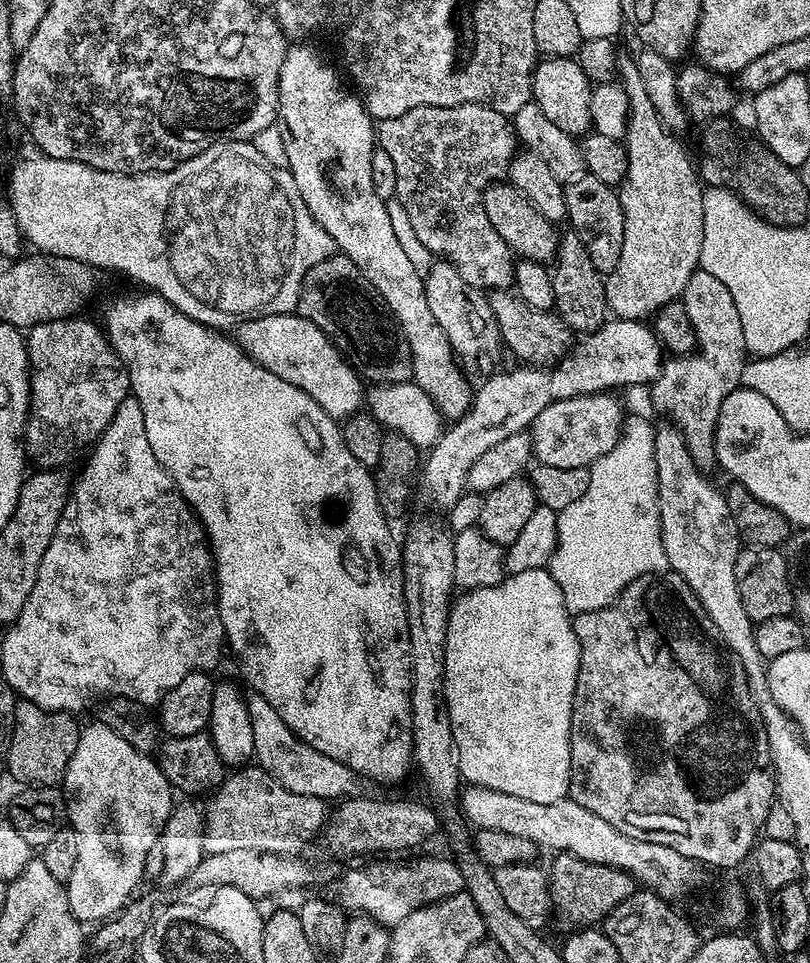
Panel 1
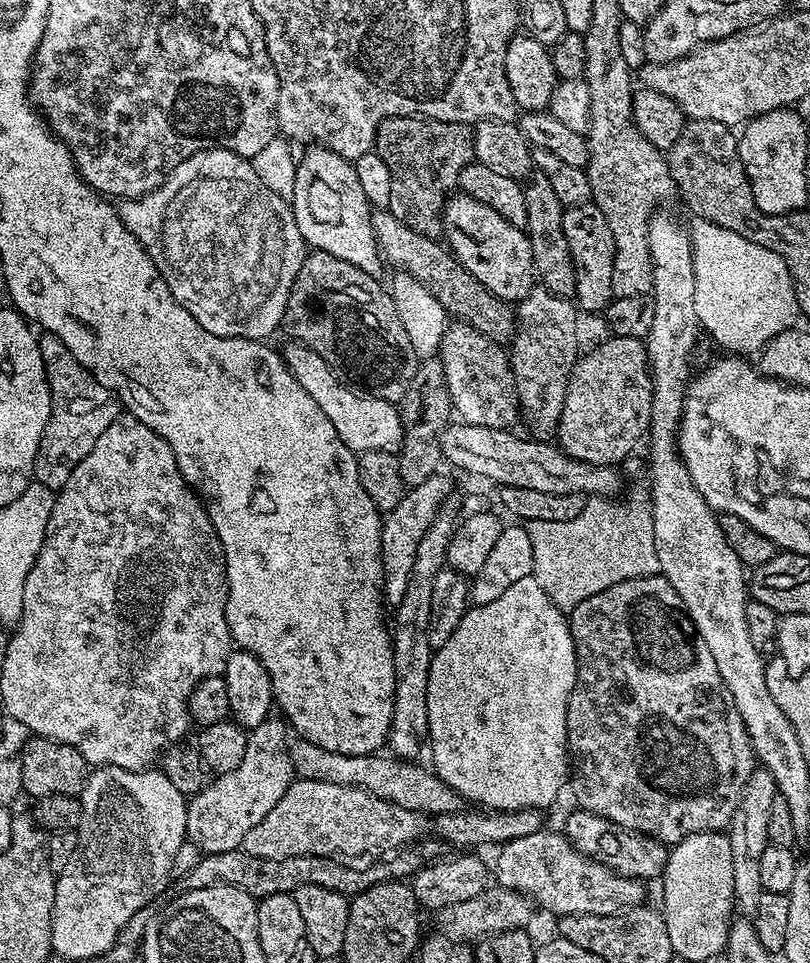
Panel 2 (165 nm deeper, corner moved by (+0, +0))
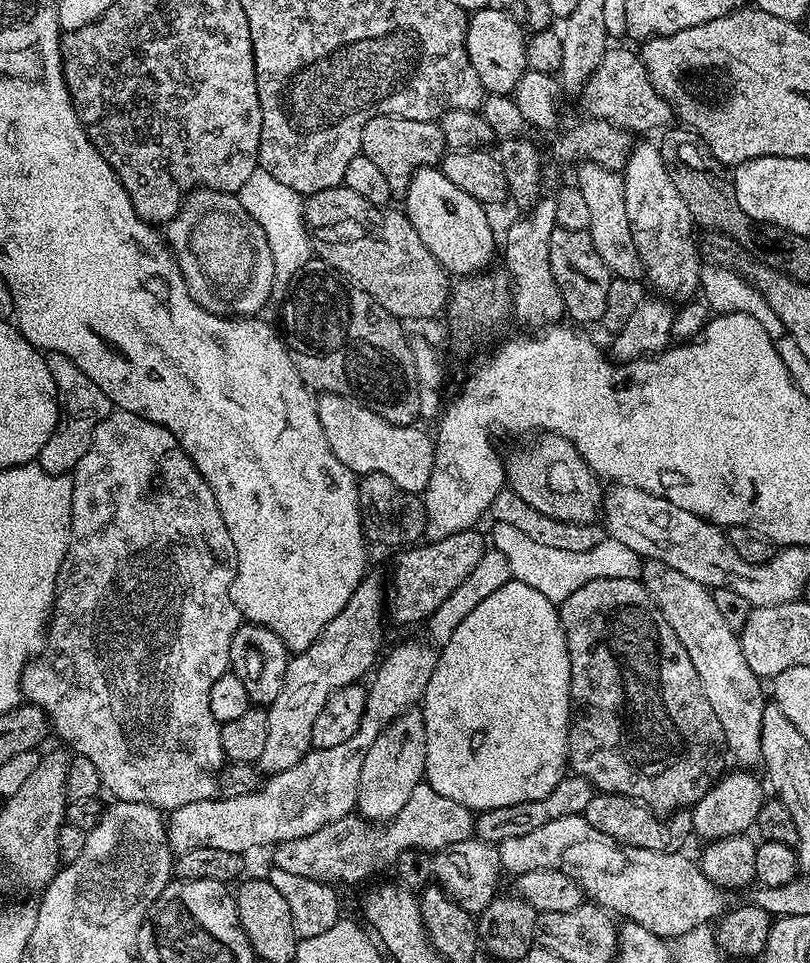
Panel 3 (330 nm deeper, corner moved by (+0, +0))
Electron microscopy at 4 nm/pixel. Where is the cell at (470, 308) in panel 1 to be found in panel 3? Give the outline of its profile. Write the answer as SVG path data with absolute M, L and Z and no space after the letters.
M545 431L537 448L520 448L512 457L506 460L506 484L522 502L530 502L534 510L542 514L550 514L567 524L590 524L601 515L604 507L604 493L600 488L601 481L588 464L580 457L580 452L564 436L557 436L555 432Z

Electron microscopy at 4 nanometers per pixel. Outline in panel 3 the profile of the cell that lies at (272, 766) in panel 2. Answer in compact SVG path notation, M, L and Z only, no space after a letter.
M365 575L364 580L354 590L350 602L346 602L346 606L342 606L339 614L320 631L320 637L305 652L297 652L289 659L282 690L278 690L278 698L274 698L274 702L267 705L266 708L270 734L266 734L266 750L262 750L262 758L258 761L261 773L275 774L282 770L290 770L290 766L294 766L302 760L312 748L314 718L318 718L318 714L322 714L328 699L340 688L357 683L363 672L371 673L373 671L374 665L381 655L380 647L384 644L384 616L386 620L385 577L383 580L380 576Z

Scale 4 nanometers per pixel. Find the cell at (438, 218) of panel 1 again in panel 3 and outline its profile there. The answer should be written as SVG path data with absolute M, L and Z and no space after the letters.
M379 116L370 118L362 130L360 150L363 156L370 158L378 170L390 182L393 194L403 194L412 181L412 173L417 168L439 165L446 155L444 135L439 123L431 120L407 120L401 116Z

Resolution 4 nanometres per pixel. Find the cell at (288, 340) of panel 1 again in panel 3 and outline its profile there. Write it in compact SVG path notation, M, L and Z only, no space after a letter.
M321 392L315 397L316 409L318 410L318 422L322 422L322 430L326 434L326 442L330 442L330 450L351 472L363 474L373 472L374 474L386 474L402 490L407 492L423 493L425 486L430 482L430 474L434 470L434 454L436 445L433 437L428 436L420 429L420 426L411 424L391 424L386 422L378 414L374 414L366 405L350 396L340 396L337 392Z

